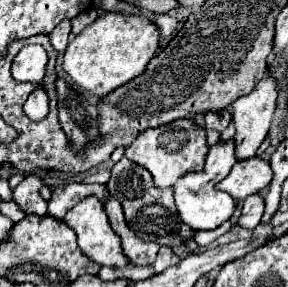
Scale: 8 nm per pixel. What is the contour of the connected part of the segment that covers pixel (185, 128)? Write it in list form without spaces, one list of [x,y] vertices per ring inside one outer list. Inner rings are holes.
[[[182,118],[182,120],[174,120],[170,124],[158,126],[158,128],[150,128],[146,132],[142,132],[128,148],[126,148],[126,158],[144,166],[152,178],[156,188],[164,190],[176,184],[178,178],[182,178],[188,172],[194,170],[202,170],[204,168],[204,160],[206,160],[206,152],[208,152],[208,144],[206,144],[206,132],[204,128],[196,126],[192,118]]]

